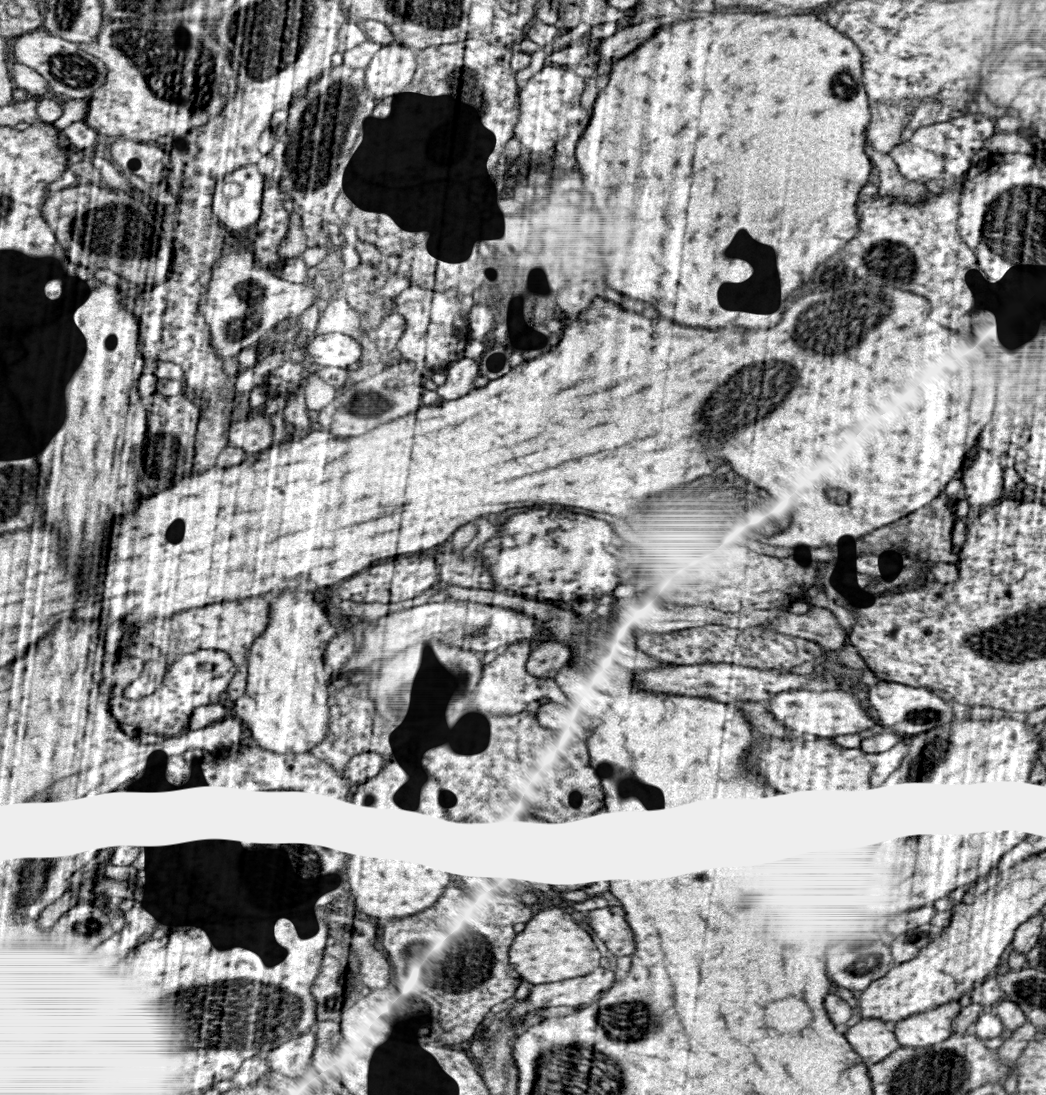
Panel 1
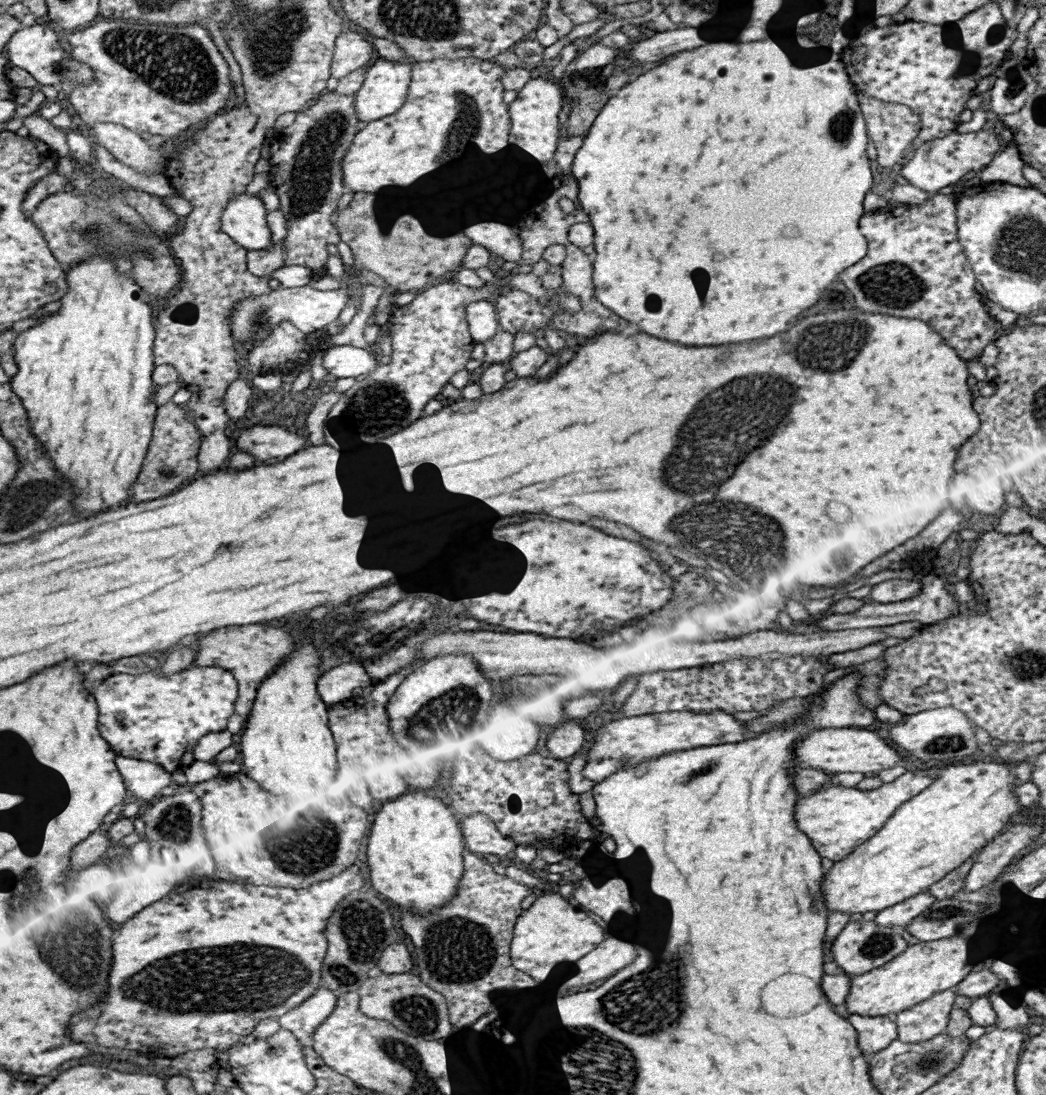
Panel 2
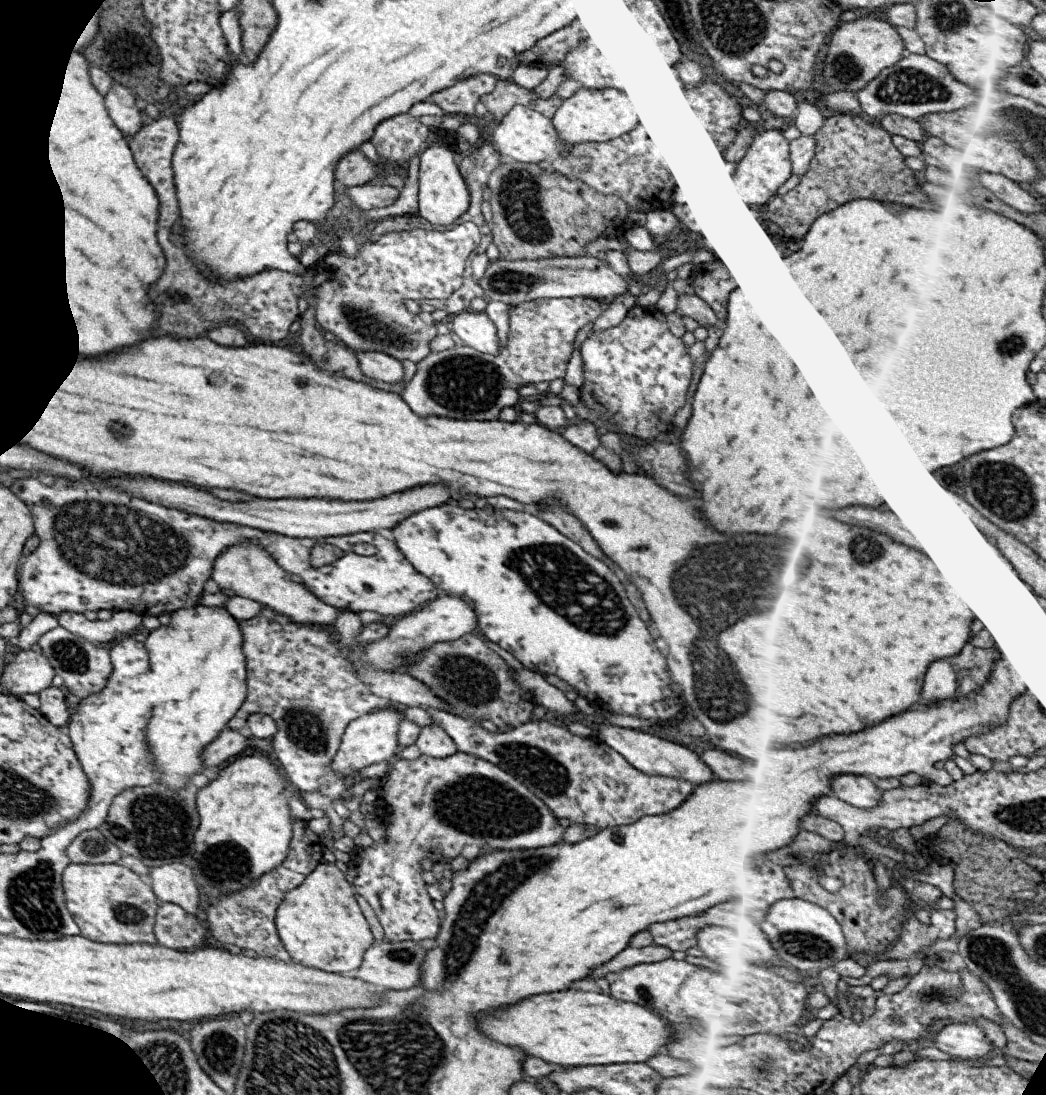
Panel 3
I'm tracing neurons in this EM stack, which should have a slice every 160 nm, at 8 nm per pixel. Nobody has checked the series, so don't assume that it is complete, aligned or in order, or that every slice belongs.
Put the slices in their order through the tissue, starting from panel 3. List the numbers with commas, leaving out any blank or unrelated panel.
3, 2, 1

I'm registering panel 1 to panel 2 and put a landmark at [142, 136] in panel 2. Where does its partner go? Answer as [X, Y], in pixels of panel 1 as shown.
[143, 131]

